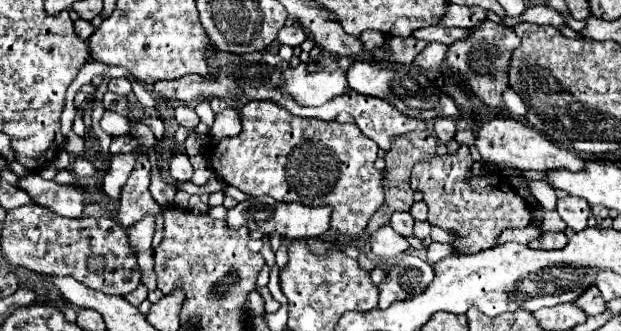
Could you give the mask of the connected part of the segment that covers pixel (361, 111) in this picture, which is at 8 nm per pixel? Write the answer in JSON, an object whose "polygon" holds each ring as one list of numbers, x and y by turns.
{"polygon":[[256,89,256,91,240,91,240,95,238,95,238,109,240,109,244,103,248,103,248,99,276,99,282,107,286,107,290,113,294,113,296,116,307,118,316,117,325,121,335,120,337,115,341,112,350,113,350,115,354,117,356,125,360,127,360,131,362,131,366,137,374,139,374,141,378,143,378,147,384,149,384,151,390,151,390,149,392,149,392,143,394,143,396,137,408,135,408,133,412,133,412,131,418,131,418,133,420,133,420,131,428,131,428,129,430,129,430,125,428,125,426,121,422,121,422,119,412,119,412,117,402,115,400,111,396,111,396,107,392,107,392,105,386,103,384,99,380,99,380,97,370,97,370,95,362,95,362,93,356,93,356,91,352,91,352,89,348,89,346,93,334,97,320,107,301,107,297,103,292,103,290,99,284,99,284,95,280,95,280,91,274,91,274,89,272,89,272,91,268,91,268,89]]}

